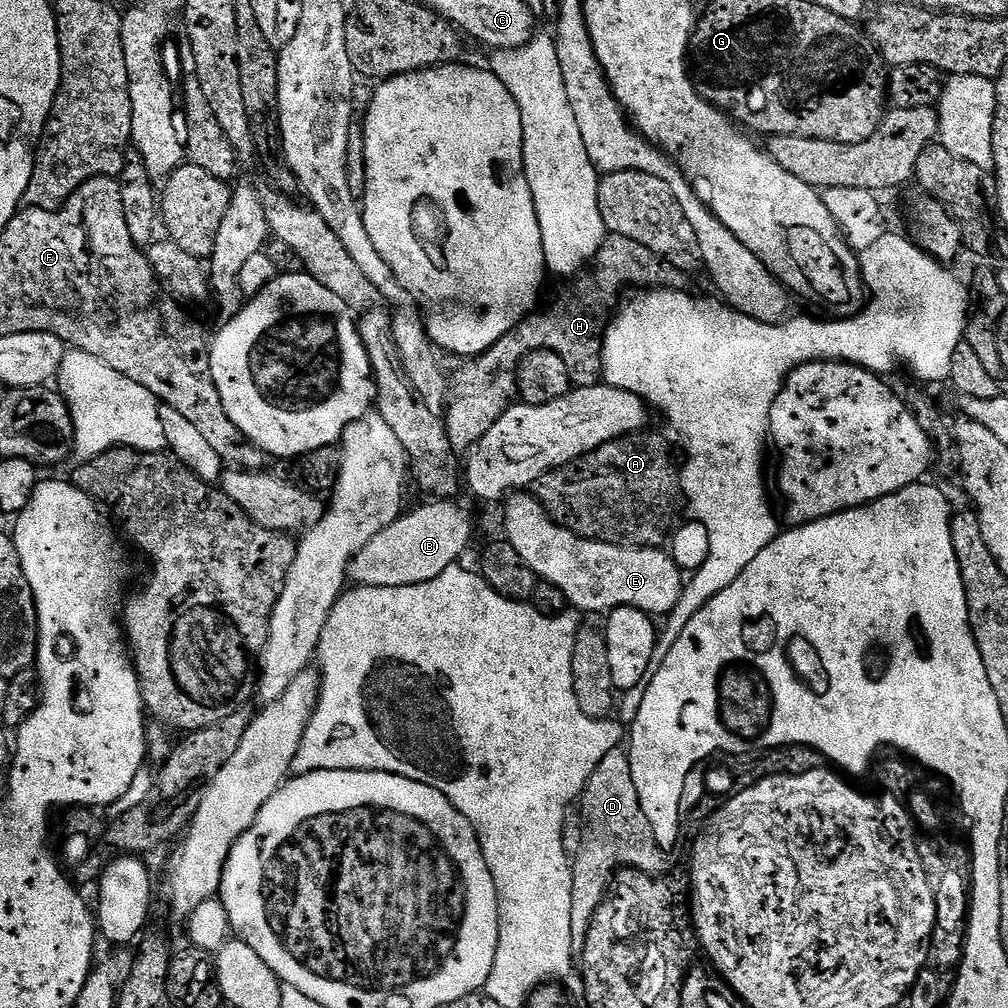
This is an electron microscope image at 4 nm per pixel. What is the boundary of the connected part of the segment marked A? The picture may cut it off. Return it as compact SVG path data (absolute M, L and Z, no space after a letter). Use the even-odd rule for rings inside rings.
M637 434L611 440L585 456L579 456L560 468L541 476L534 485L534 495L556 524L569 528L587 540L613 544L619 548L660 548L673 531L672 515L678 502L678 472L672 469L668 444L660 436Z

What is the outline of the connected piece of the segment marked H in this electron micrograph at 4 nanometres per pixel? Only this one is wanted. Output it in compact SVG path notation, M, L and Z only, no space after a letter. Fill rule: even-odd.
M609 235L595 258L597 268L589 280L578 281L569 292L562 293L549 304L541 303L487 352L465 363L468 365L461 370L460 377L451 381L448 407L442 417L448 440L457 453L467 453L517 399L516 371L528 352L543 348L559 352L577 388L589 388L601 383L604 374L604 333L617 307L616 299L620 291L624 284L648 284L656 276L655 270L648 268L643 255L645 253L640 245L630 238Z

